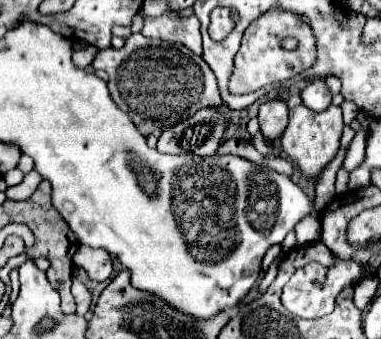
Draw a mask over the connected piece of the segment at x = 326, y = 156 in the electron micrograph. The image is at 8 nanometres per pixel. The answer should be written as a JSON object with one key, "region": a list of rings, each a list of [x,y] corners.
{"region":[[[298,105],[294,109],[290,109],[290,123],[280,139],[280,149],[282,153],[296,163],[298,171],[304,177],[316,177],[322,173],[322,169],[334,159],[336,151],[340,149],[340,135],[342,135],[342,109],[330,105],[326,111],[322,113],[314,113],[304,105]]]}

